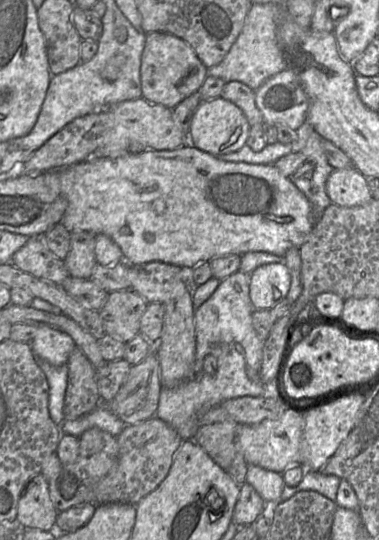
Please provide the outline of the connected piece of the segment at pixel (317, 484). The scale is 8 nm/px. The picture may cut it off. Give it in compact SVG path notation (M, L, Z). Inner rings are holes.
M307 470L298 485L284 486L279 500L286 501L299 491L316 491L335 502L340 481L341 478L335 475L328 475L322 471Z

